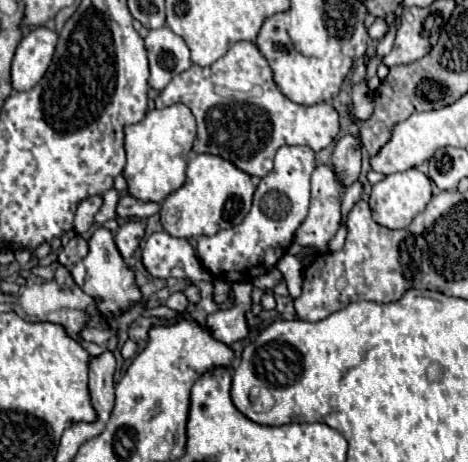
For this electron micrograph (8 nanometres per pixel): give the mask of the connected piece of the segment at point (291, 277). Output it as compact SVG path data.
M285 254L285 256L279 260L277 268L281 270L281 274L283 274L285 282L287 282L289 294L291 294L293 298L299 298L301 292L303 292L303 274L301 274L301 272L303 272L303 266L301 266L299 258L297 258L295 254Z

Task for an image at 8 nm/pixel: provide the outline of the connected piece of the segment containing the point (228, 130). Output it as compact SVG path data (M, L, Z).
M235 42L229 48L229 52L223 58L219 58L213 66L203 68L203 66L193 64L189 70L177 74L155 98L157 108L165 108L171 104L185 104L191 108L197 120L197 138L193 144L195 152L209 152L225 160L231 160L237 168L241 168L253 178L263 178L271 172L273 156L283 144L303 144L319 152L327 148L339 134L339 116L337 116L337 110L329 102L301 106L301 104L291 102L287 96L283 96L283 92L277 88L273 80L271 66L267 64L267 60L263 58L263 54L253 42Z

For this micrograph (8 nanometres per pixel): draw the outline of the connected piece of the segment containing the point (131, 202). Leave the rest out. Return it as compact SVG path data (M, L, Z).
M123 194L121 198L119 198L119 204L117 204L117 216L119 218L125 218L125 220L131 220L131 218L149 218L149 216L153 216L153 214L157 214L159 212L159 204L153 204L153 202L139 202L139 200L135 200L133 196L129 196L129 194Z

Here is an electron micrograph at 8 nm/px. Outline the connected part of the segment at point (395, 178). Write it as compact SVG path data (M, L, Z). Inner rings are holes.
M411 168L411 170L405 170L405 172L389 174L385 180L377 182L371 190L369 206L371 206L373 220L379 226L395 230L395 228L407 228L411 224L411 220L419 212L425 210L429 200L431 200L431 180L423 172L419 172L417 168Z

